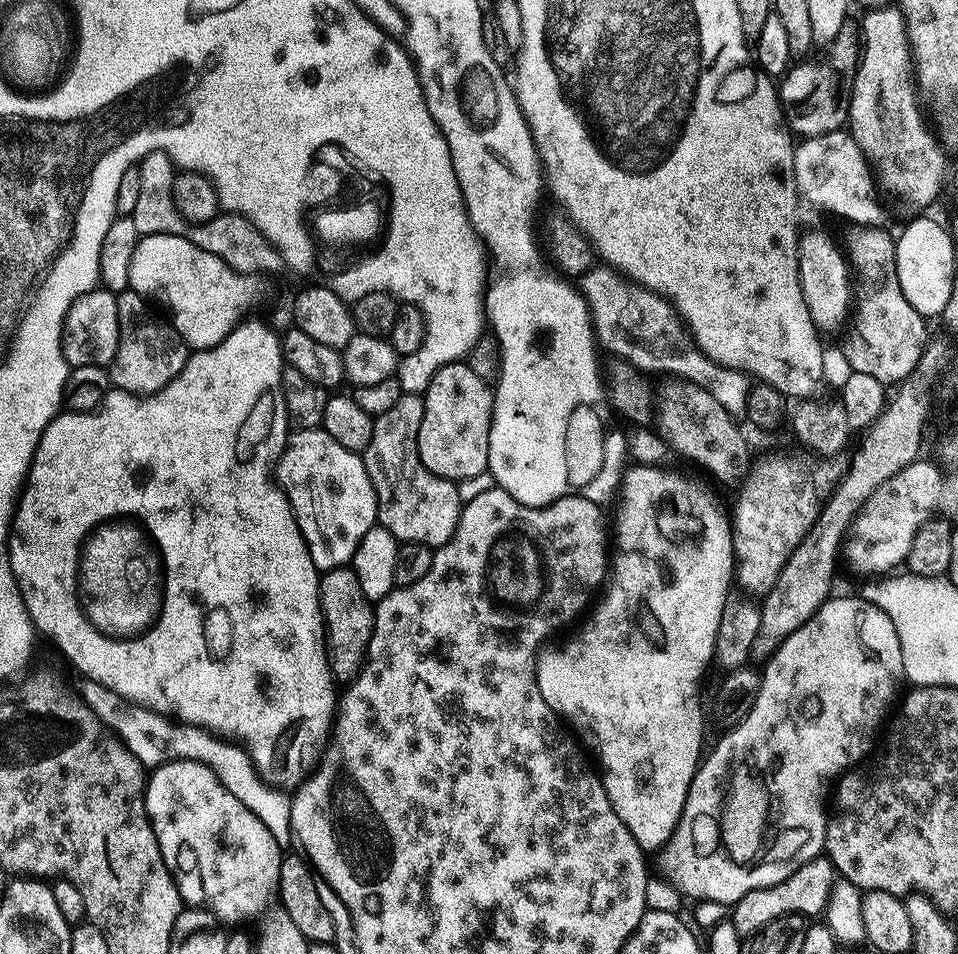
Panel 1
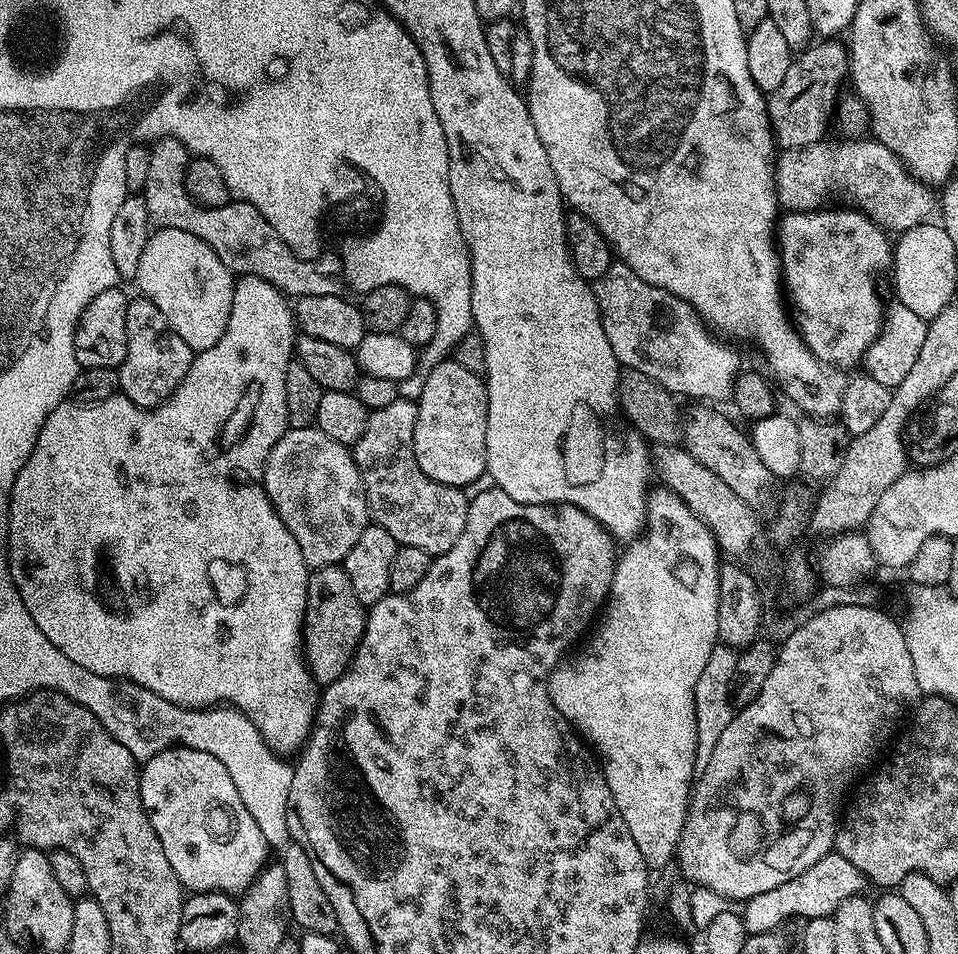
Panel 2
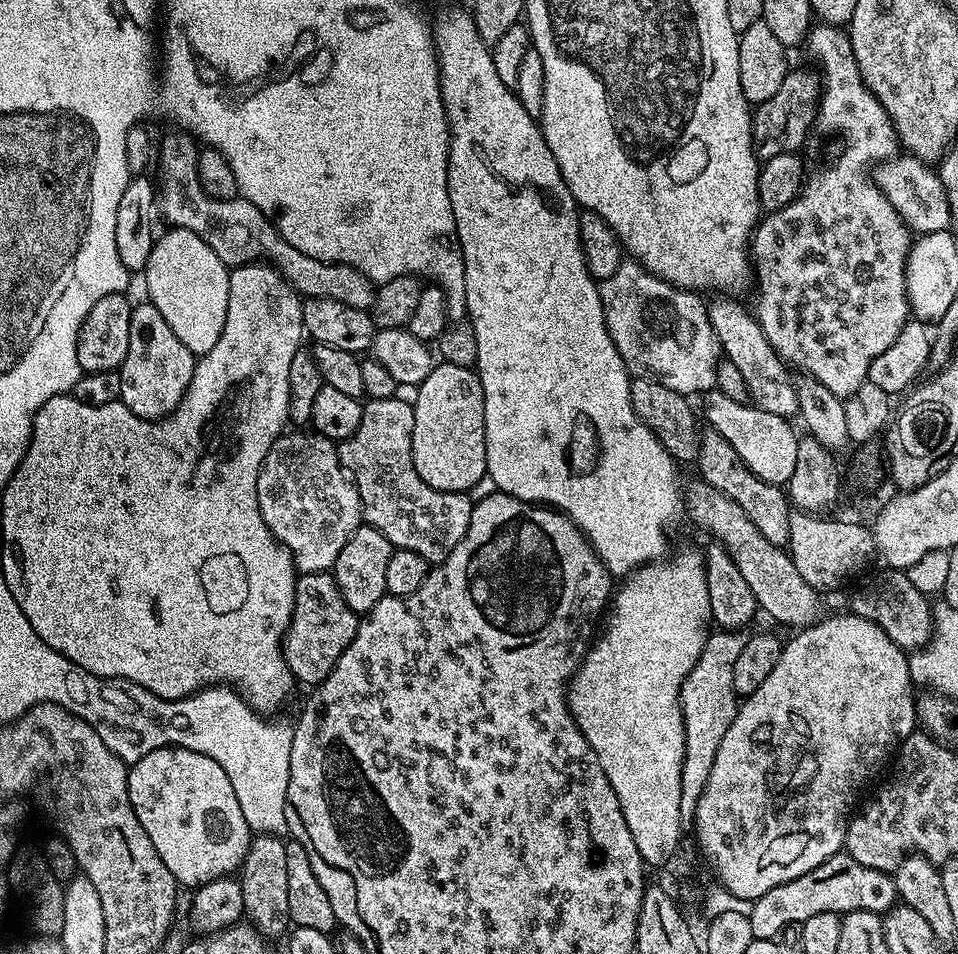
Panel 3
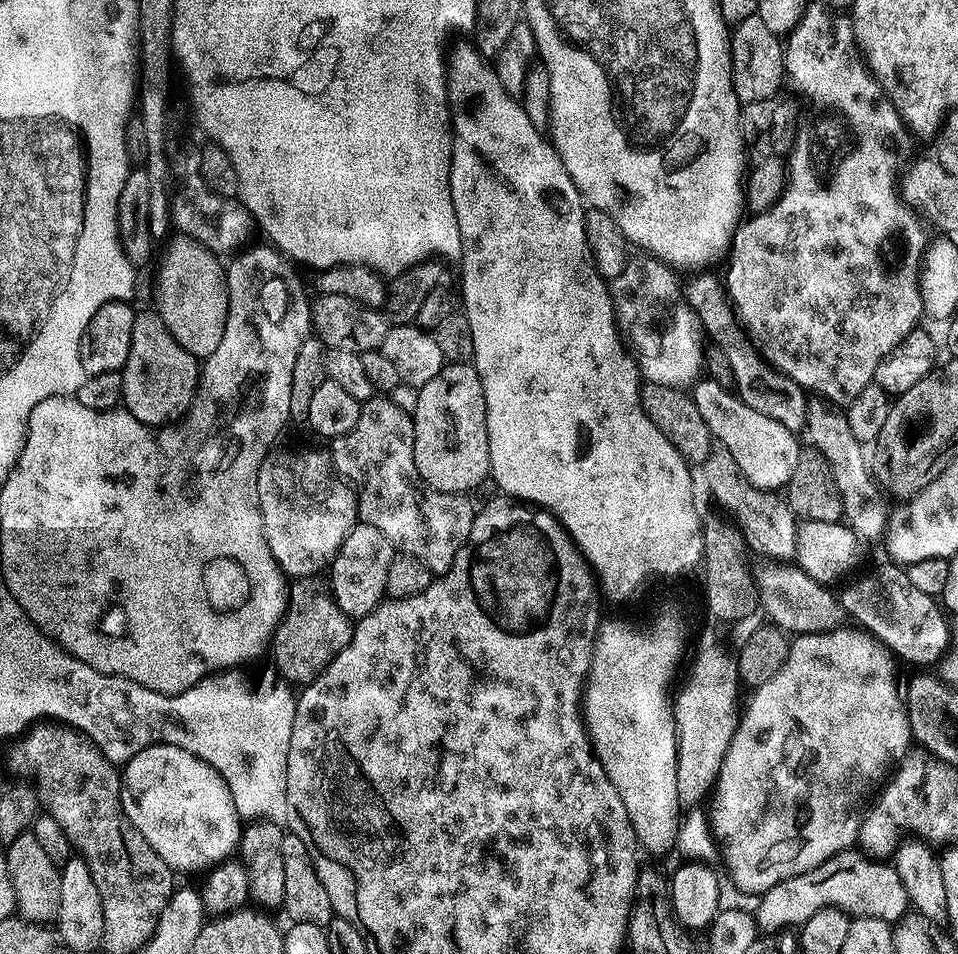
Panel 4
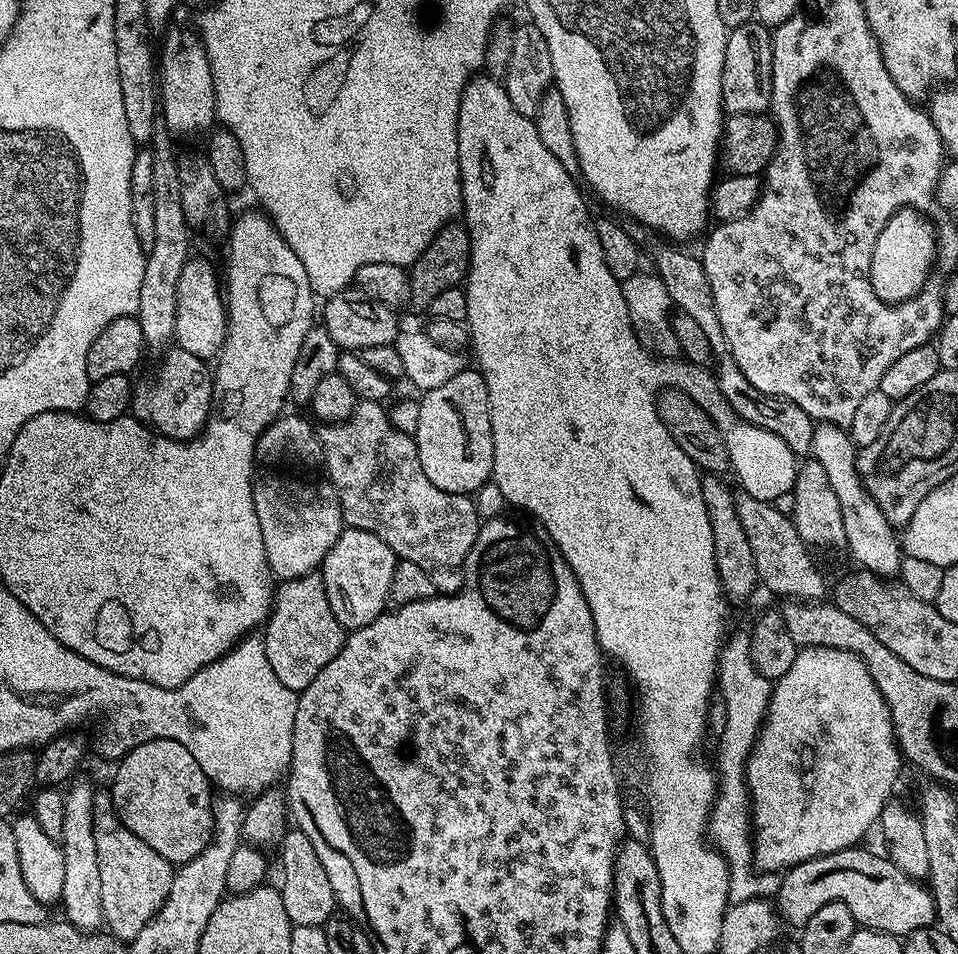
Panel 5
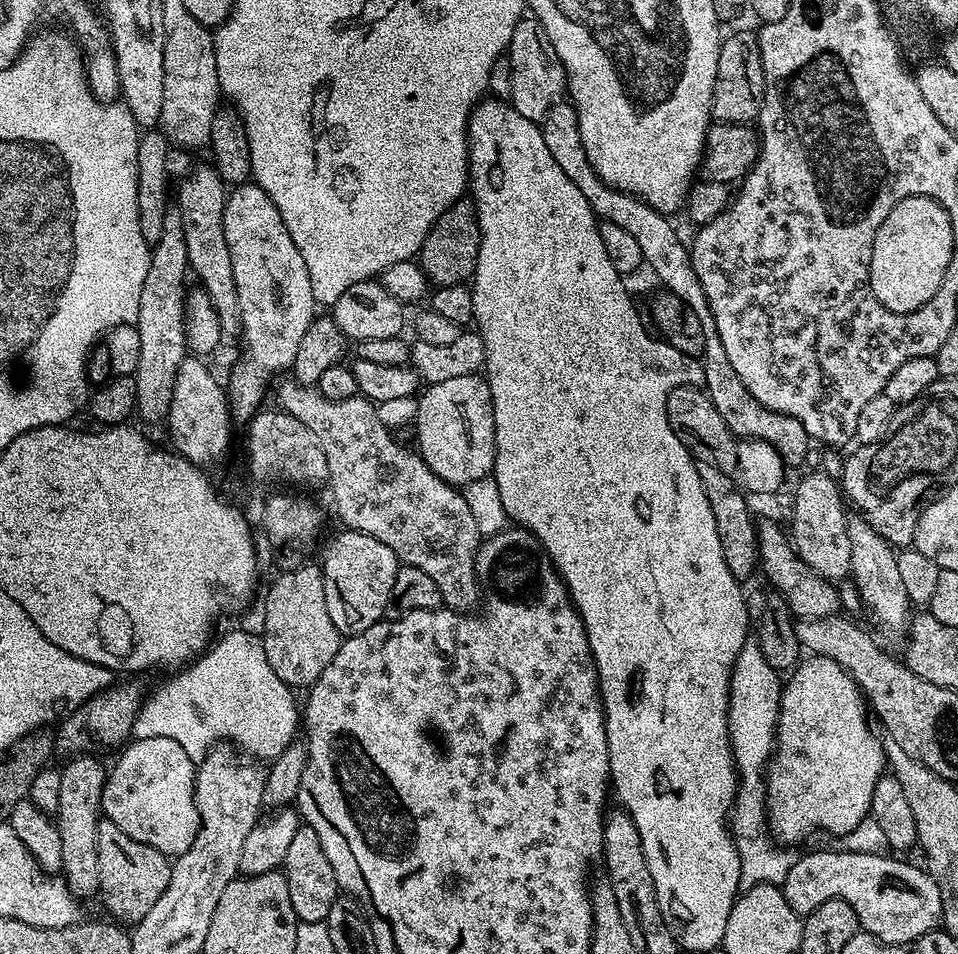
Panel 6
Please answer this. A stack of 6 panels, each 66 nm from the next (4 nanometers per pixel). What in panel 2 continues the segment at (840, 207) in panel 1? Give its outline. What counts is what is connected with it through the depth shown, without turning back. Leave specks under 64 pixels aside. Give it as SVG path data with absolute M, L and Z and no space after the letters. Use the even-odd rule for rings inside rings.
M872 138L844 142L848 144L828 143L785 148L777 155L774 165L776 202L785 213L811 212L827 201L824 199L828 192L845 192L859 211L876 221L881 228L896 234L933 219L938 208L933 189L916 179L889 148L877 144Z

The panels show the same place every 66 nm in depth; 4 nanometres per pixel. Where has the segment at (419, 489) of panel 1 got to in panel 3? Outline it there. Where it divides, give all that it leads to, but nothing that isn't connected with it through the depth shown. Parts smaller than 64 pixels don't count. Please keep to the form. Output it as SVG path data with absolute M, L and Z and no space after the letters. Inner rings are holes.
M396 395L369 399L362 410L362 422L348 440L338 444L340 465L350 473L362 505L365 525L377 528L392 543L393 549L405 548L422 554L429 565L441 564L462 542L470 526L473 499L463 492L443 492L426 486L418 478L412 461L414 410Z

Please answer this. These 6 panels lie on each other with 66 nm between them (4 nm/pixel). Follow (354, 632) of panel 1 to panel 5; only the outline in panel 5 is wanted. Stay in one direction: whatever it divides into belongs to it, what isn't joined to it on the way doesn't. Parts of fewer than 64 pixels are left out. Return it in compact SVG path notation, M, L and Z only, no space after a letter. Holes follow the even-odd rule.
M309 574L285 580L275 589L272 611L262 628L262 639L270 670L274 670L278 682L294 693L304 692L306 686L322 674L322 666L342 650L346 639L345 628L334 618L334 610L330 610L323 575Z

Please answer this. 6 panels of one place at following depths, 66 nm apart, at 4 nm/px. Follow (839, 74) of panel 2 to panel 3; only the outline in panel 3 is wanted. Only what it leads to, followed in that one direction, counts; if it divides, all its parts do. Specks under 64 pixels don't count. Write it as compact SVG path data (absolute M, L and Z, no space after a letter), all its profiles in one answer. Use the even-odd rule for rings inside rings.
M789 71L788 77L782 82L782 90L778 90L778 94L774 94L774 98L766 103L755 105L752 112L752 138L756 155L761 161L783 152L795 153L805 147L822 91L821 81L813 76L808 72Z

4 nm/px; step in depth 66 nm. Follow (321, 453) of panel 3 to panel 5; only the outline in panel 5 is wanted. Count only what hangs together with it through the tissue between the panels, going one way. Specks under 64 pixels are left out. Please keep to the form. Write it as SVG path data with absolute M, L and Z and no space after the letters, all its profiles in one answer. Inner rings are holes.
M272 476L253 487L254 510L258 514L258 526L262 526L268 566L277 581L315 573L323 565L326 554L330 554L330 546L338 542L346 527L335 488L331 483L323 483Z

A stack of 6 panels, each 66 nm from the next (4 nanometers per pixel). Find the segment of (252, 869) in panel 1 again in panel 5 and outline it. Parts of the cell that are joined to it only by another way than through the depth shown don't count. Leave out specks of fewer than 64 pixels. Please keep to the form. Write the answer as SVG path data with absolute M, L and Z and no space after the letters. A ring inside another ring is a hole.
M173 740L146 742L122 757L120 776L110 787L112 806L121 822L146 846L179 866L190 862L214 835L214 795L208 775L194 762L194 754Z

